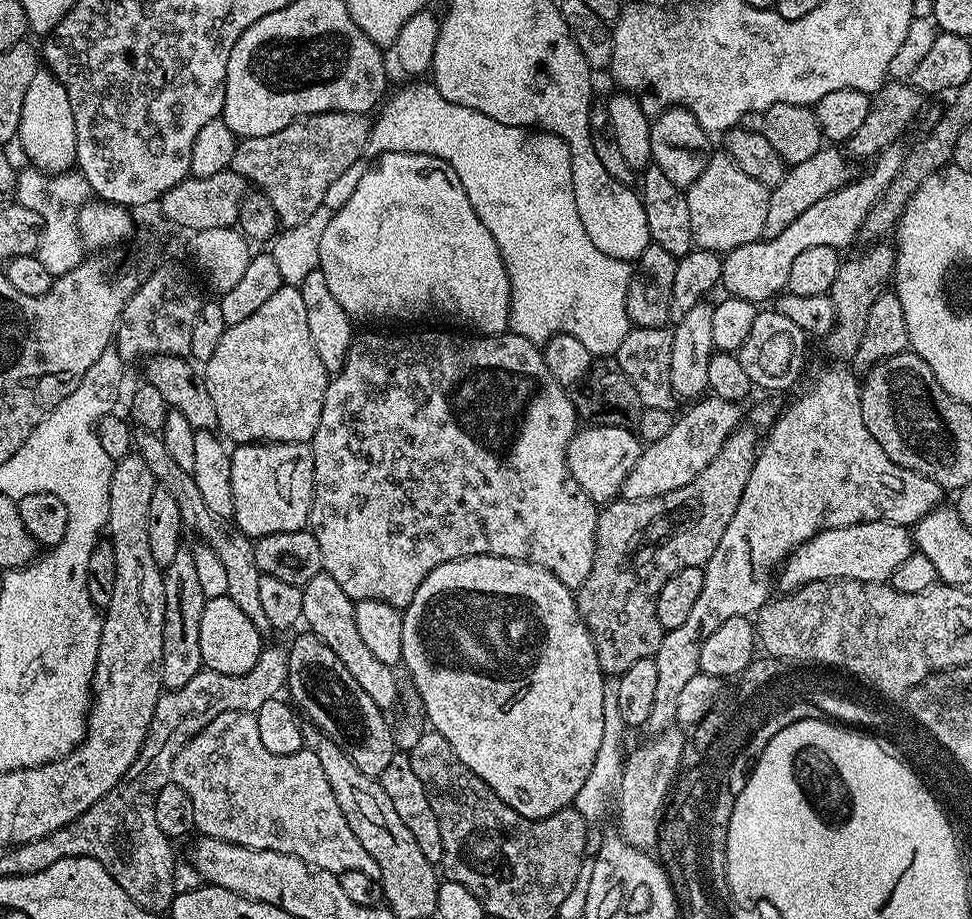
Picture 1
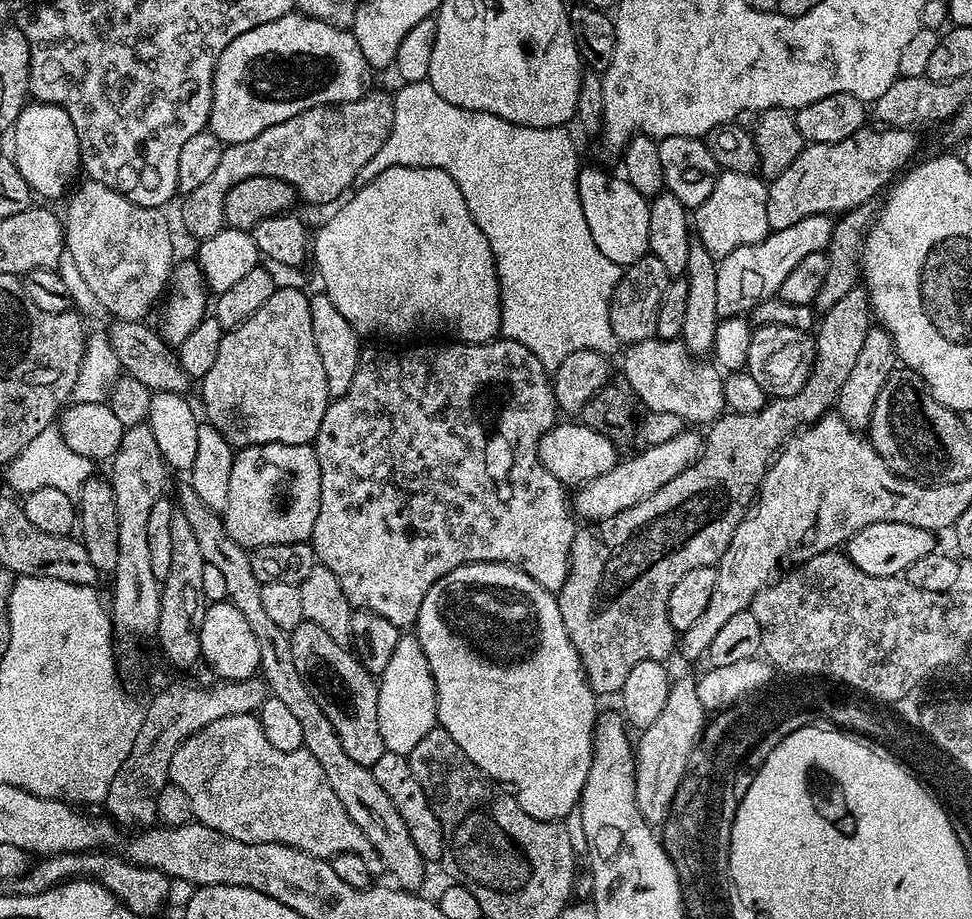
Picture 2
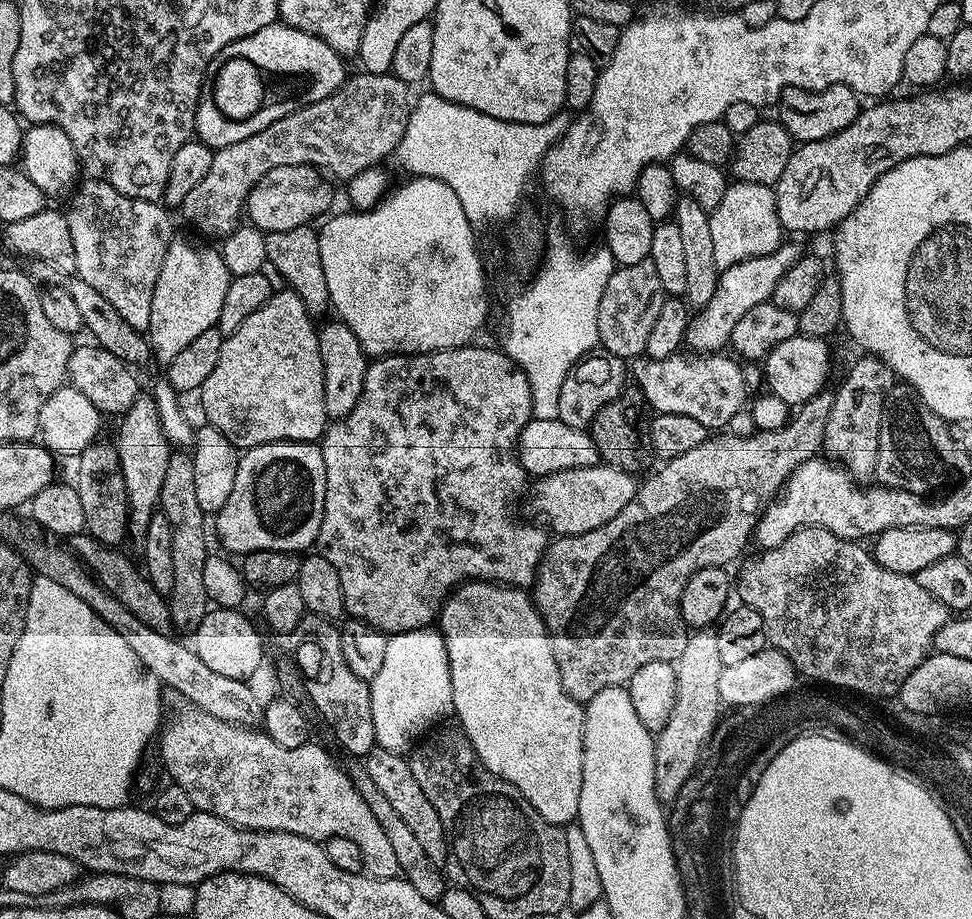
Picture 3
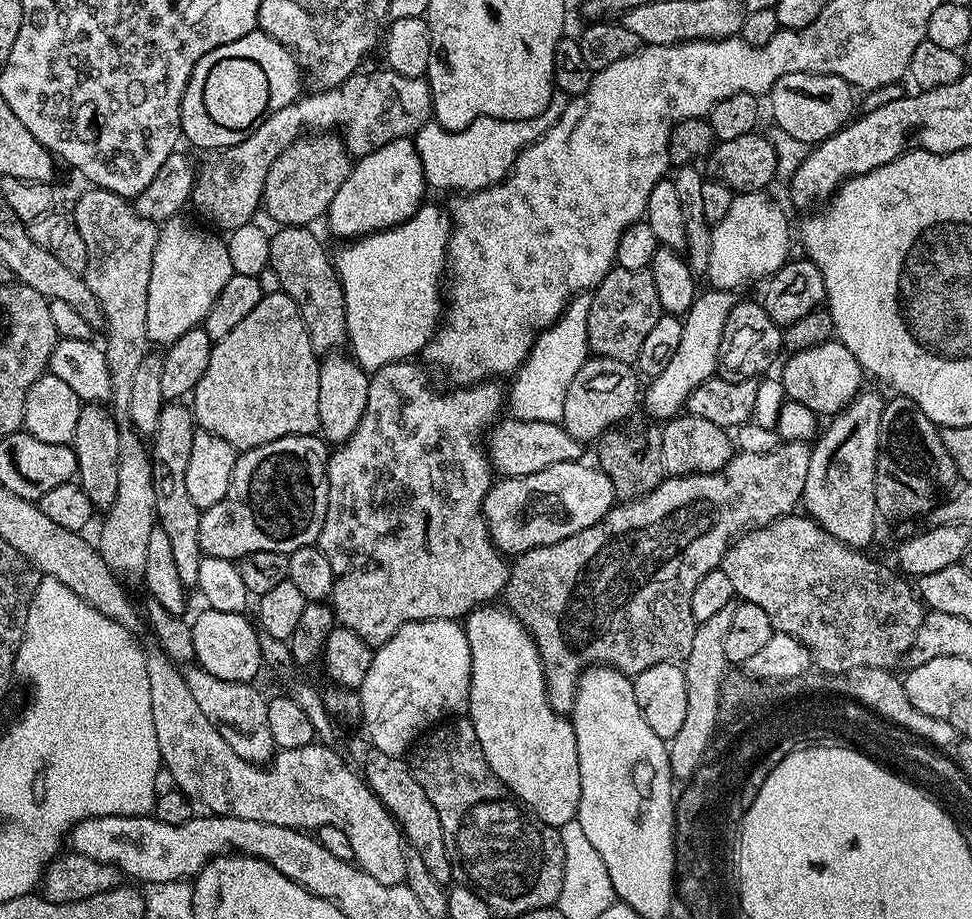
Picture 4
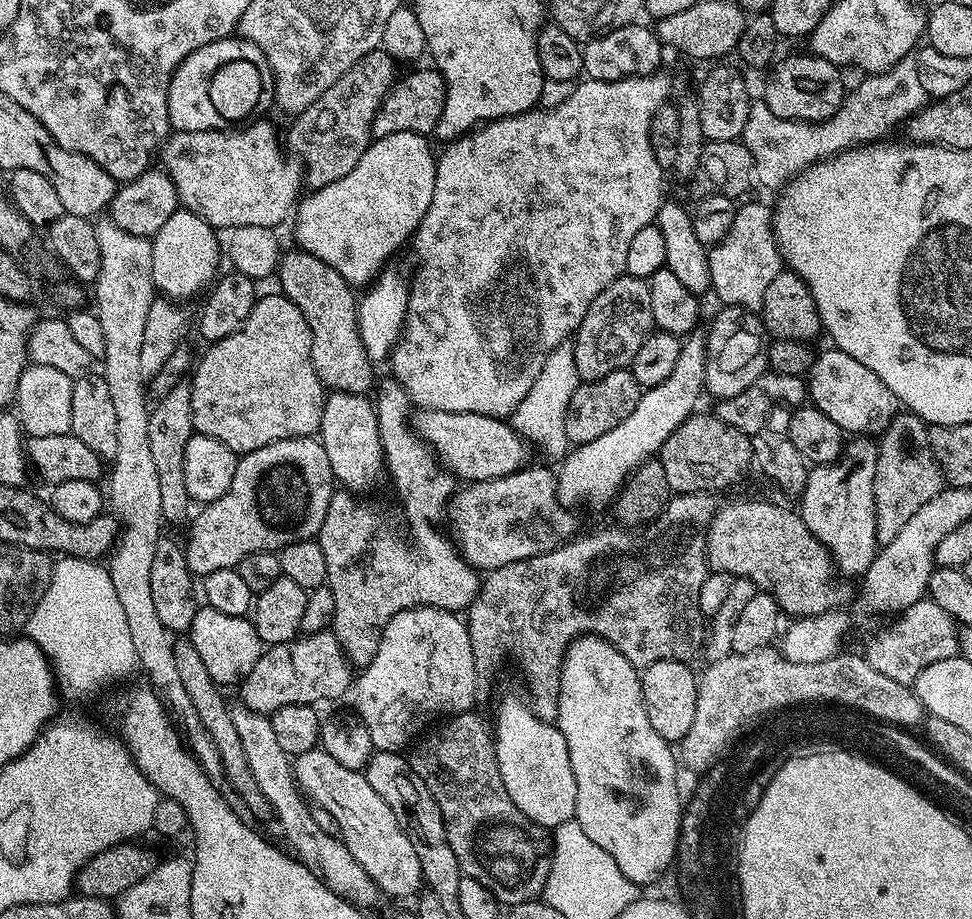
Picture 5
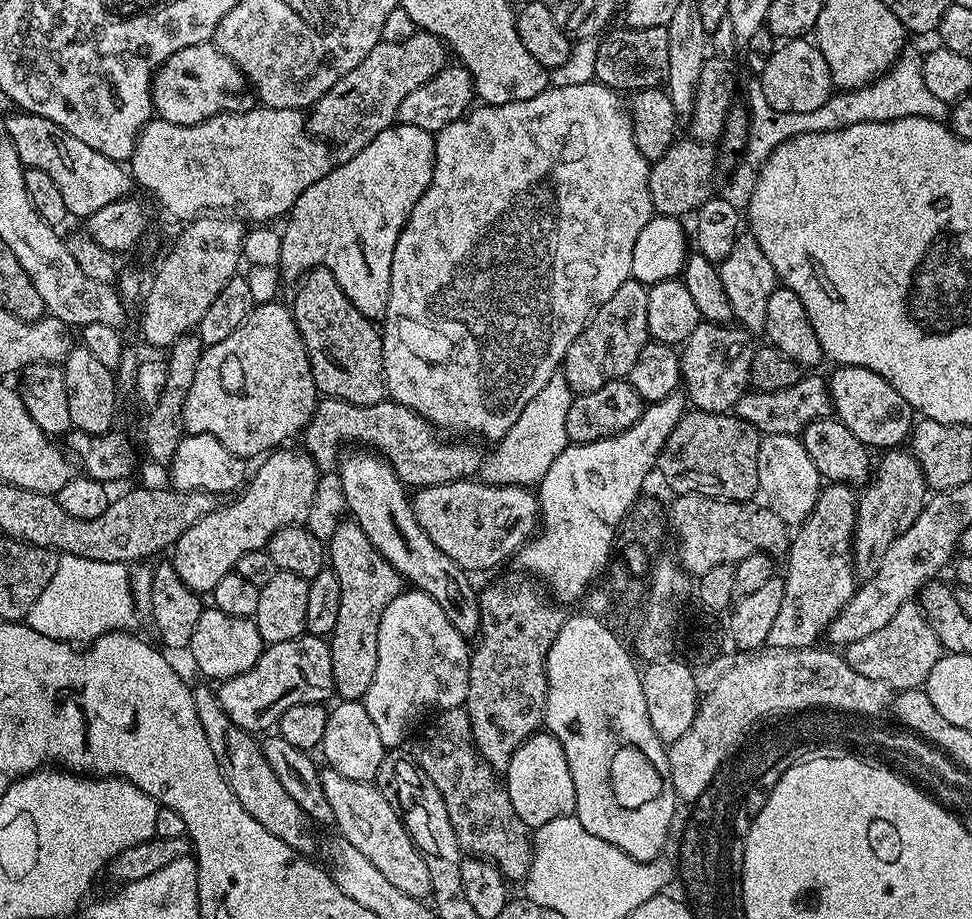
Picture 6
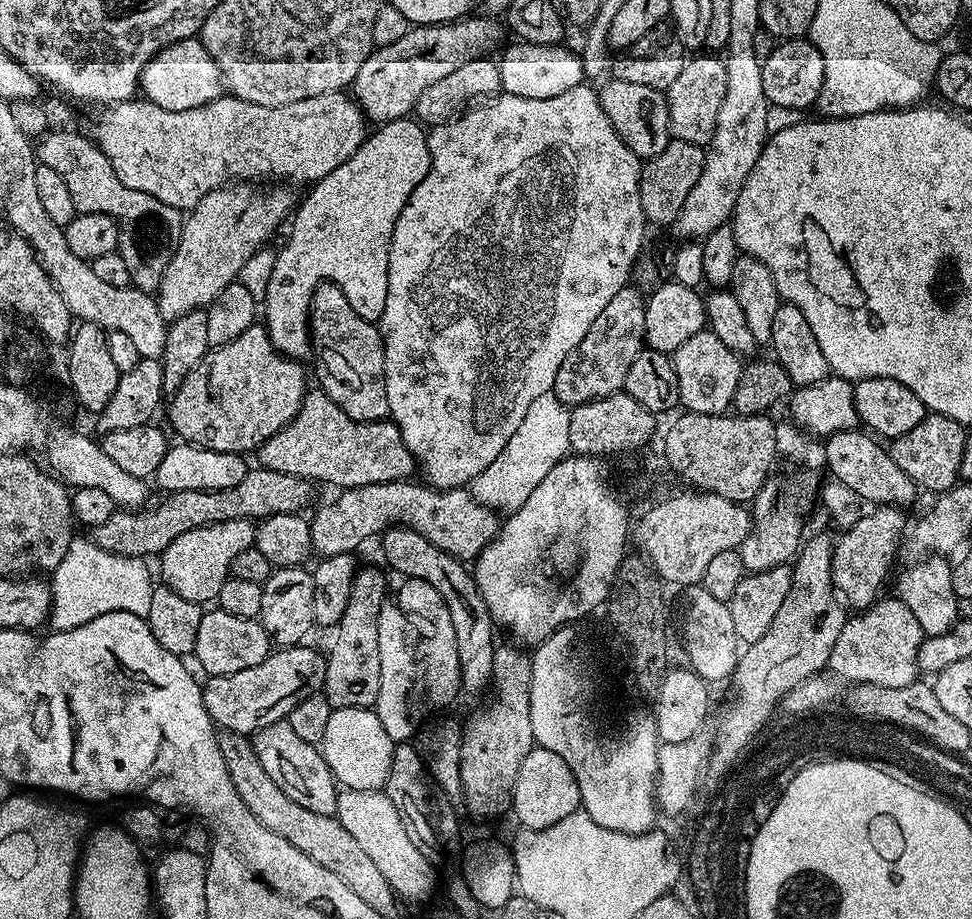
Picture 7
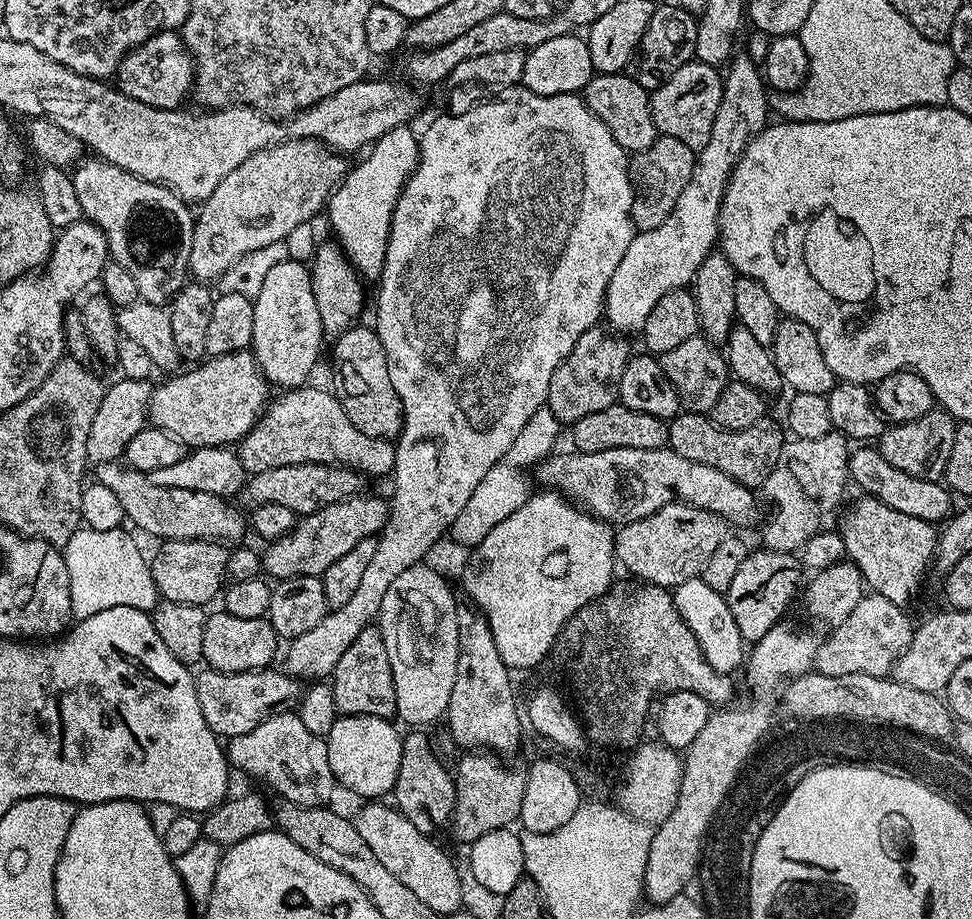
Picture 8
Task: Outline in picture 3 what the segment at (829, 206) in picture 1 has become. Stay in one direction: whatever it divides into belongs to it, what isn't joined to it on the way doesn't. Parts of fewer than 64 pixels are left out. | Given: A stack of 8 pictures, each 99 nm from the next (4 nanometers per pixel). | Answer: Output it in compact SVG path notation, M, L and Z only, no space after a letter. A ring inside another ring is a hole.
M784 242L769 256L750 258L746 262L738 262L738 266L723 269L710 302L706 302L706 306L689 319L687 347L692 347L691 351L696 354L716 354L727 349L734 334L734 325L754 306L771 301L774 286L778 286L782 274L786 274L801 255L802 249L798 245Z

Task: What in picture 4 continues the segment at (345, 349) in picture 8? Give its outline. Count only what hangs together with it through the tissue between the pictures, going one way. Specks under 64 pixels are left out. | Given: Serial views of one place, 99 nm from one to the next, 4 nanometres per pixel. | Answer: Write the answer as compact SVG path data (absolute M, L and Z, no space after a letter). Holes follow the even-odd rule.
M280 226L275 231L270 236L268 267L278 274L280 291L294 298L302 314L302 322L308 327L312 349L317 354L343 349L348 338L346 302L333 257L324 249L323 242L312 233L311 227Z

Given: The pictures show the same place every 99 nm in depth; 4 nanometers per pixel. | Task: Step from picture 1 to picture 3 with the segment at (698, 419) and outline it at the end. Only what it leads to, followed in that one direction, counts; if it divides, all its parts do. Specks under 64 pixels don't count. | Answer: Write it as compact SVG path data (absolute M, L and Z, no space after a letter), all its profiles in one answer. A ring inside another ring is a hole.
M603 462L589 468L562 470L549 476L541 476L533 484L536 485L533 488L531 485L530 495L527 497L533 514L537 516L533 517L547 525L553 533L556 531L557 537L577 536L590 530L598 530L598 526L610 522L614 514L626 510L638 491L638 480L633 473L611 468Z

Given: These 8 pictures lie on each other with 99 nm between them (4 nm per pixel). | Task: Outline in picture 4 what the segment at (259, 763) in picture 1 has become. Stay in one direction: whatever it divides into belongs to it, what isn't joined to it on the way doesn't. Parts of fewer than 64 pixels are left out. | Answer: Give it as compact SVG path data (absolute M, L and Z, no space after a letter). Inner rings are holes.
M161 650L149 651L146 655L146 672L150 677L150 710L154 710L154 734L158 734L158 750L160 751L163 767L166 769L166 772L172 775L172 780L176 783L173 785L179 791L186 793L189 800L195 802L197 805L205 804L208 807L205 809L209 813L218 816L250 818L250 822L270 822L274 826L286 826L287 828L299 828L301 830L315 830L322 826L338 826L338 830L342 830L342 834L346 834L346 838L350 838L350 846L354 846L355 863L366 874L370 874L370 878L382 882L382 886L394 886L395 884L405 883L408 852L406 851L406 841L401 833L399 824L396 823L395 817L388 813L384 803L373 794L363 775L357 769L355 772L339 756L341 753L337 749L328 748L319 742L313 742L306 746L298 746L298 750L277 751L267 766L251 764L246 758L238 758L238 754L234 754L234 749L227 744L226 738L222 738L222 734L218 734L214 722L210 722L210 718L206 718L206 714L202 714L202 709L198 707L198 701L194 698L194 694L190 694L190 686L186 686L186 678L184 677L181 665L173 660L167 652Z

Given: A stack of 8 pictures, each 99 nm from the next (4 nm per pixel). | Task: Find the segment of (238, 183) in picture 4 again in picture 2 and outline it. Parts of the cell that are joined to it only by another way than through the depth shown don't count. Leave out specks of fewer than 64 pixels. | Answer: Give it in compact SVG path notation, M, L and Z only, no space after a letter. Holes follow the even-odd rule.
M369 90L354 102L323 104L302 110L302 114L286 118L286 122L262 130L262 134L250 138L250 142L227 145L210 179L183 197L180 220L185 230L196 242L218 234L225 227L226 194L230 194L238 182L255 176L269 176L286 182L295 188L297 197L308 204L339 201L353 187L362 166L366 166L386 142L394 122L394 110L395 102L389 93Z

